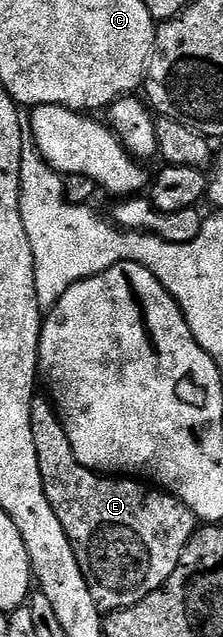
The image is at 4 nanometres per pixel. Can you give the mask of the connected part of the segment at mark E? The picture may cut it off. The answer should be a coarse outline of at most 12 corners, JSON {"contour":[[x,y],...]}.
{"contour":[[34,397],[45,495],[103,612],[151,596],[198,518],[79,464]]}

